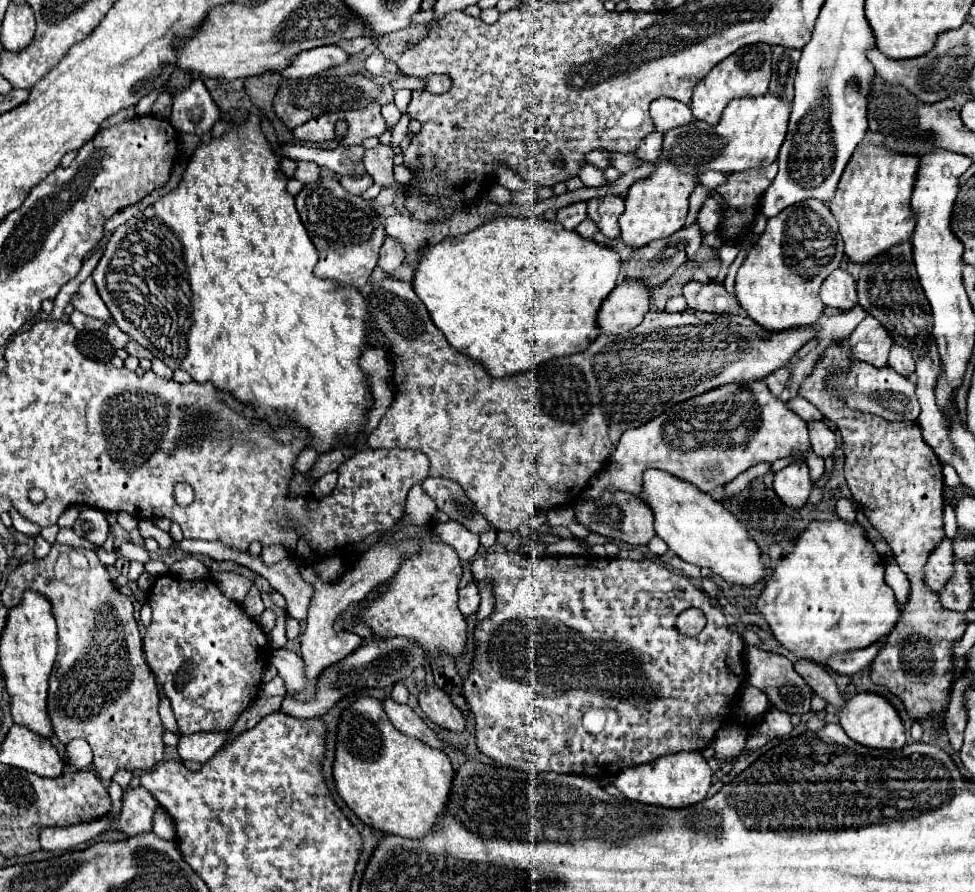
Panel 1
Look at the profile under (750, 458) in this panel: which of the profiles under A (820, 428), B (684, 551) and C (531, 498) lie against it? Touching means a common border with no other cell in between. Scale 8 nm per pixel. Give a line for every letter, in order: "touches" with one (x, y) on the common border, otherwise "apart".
A: touches (811, 443)
B: touches (673, 476)
C: touches (617, 445)

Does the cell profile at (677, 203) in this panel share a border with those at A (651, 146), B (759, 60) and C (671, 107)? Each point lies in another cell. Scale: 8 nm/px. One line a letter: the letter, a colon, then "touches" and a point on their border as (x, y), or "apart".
A: touches (661, 151)
B: touches (726, 106)
C: touches (679, 126)

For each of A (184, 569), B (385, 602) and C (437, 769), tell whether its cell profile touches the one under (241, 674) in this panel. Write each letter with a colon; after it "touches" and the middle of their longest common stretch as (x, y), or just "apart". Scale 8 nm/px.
A: touches (188, 580)
B: apart
C: apart

